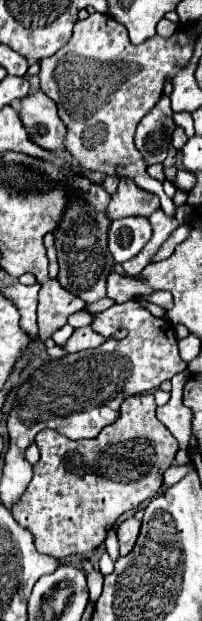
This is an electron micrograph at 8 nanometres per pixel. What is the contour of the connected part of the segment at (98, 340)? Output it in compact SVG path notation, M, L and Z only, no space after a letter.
M84 326L84 328L78 328L72 332L72 336L68 338L66 344L62 344L62 348L66 352L78 352L78 350L86 350L86 348L94 348L94 346L100 346L104 342L104 338L96 332L90 330L90 326Z

